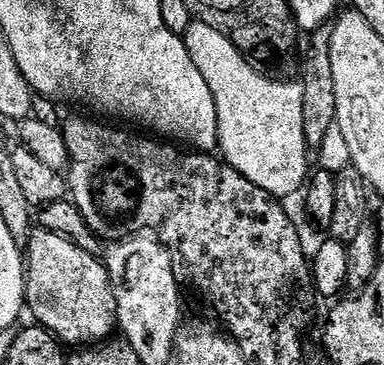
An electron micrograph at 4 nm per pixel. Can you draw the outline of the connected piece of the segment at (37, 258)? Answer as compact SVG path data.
M54 230L36 232L36 236L34 233L25 244L25 304L35 315L34 323L52 332L67 346L87 346L110 337L117 328L117 302L114 301L113 286L104 261L86 252L81 245L74 244L70 235Z

